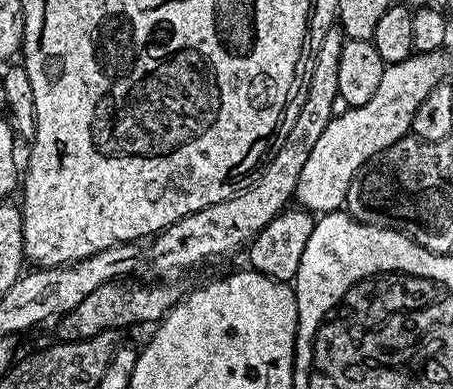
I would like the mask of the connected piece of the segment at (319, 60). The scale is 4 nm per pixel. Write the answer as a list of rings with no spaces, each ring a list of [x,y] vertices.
[[[338,26],[325,33],[325,41],[321,41],[321,49],[314,52],[315,64],[311,67],[311,80],[306,80],[303,104],[297,113],[297,121],[293,121],[293,129],[289,129],[289,137],[277,149],[273,161],[261,173],[261,177],[246,191],[238,191],[225,201],[217,201],[217,205],[209,205],[192,215],[186,215],[176,223],[166,227],[150,240],[151,271],[156,280],[167,281],[178,271],[187,271],[206,259],[215,259],[218,255],[227,255],[230,251],[246,248],[273,217],[277,217],[294,200],[297,180],[301,177],[301,169],[305,165],[309,153],[313,153],[313,145],[325,133],[325,125],[332,118],[332,104],[339,95],[337,89],[337,69],[341,61],[345,36]]]

